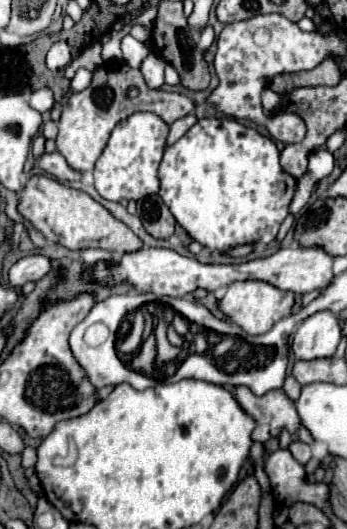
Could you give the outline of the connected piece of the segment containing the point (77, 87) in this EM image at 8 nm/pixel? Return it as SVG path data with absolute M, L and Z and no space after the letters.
M79 68L77 74L75 74L73 80L71 80L71 90L73 90L73 92L85 90L85 88L91 84L91 78L93 78L93 72L89 72L89 70L85 70L85 68Z

